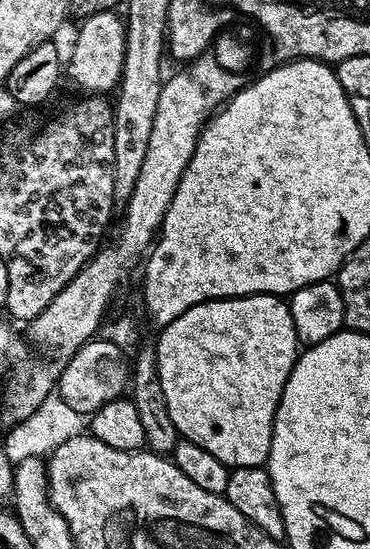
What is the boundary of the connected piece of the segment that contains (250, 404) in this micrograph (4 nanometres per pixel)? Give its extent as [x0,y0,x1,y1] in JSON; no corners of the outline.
[155,294,299,468]

